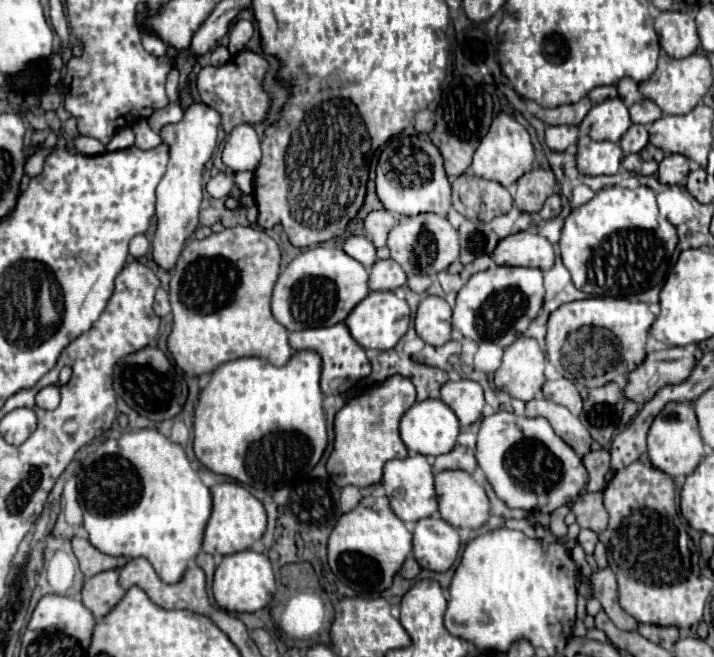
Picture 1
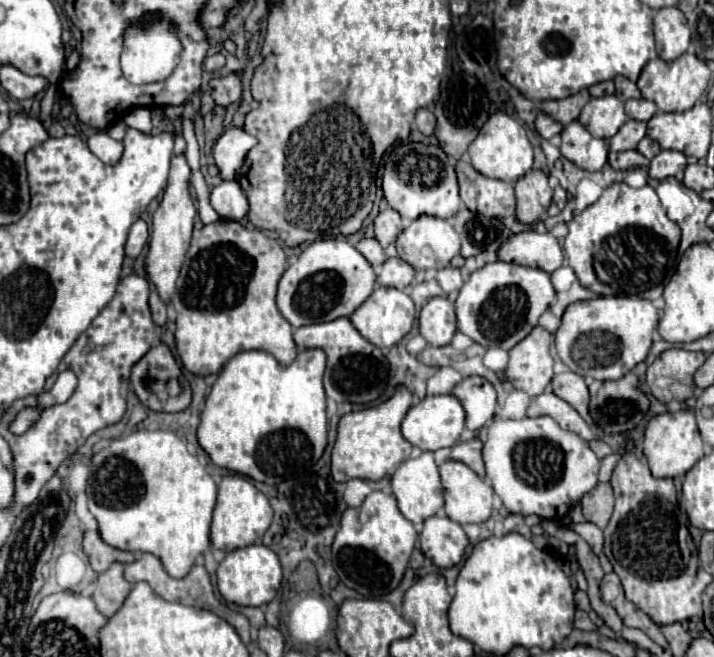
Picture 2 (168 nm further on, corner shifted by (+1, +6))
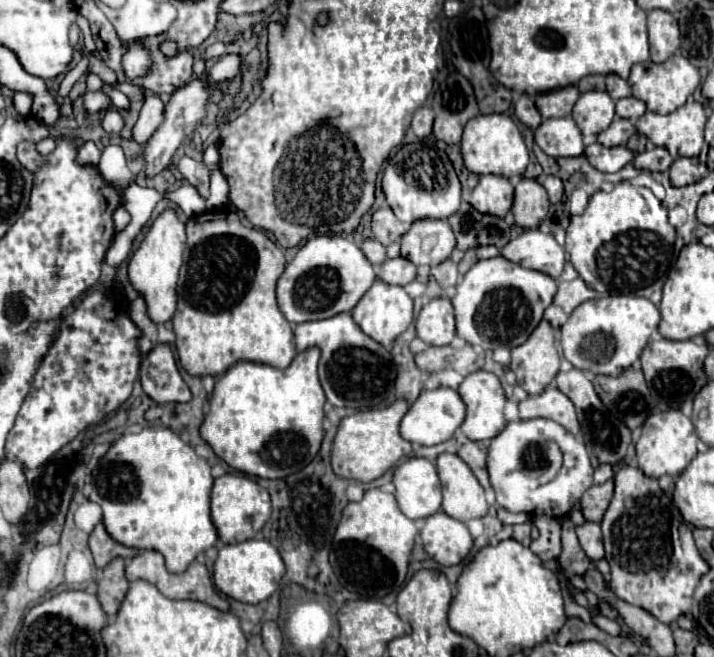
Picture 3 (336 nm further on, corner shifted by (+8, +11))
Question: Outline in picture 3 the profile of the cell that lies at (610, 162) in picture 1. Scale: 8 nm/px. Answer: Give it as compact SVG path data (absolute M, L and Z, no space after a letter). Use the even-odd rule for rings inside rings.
M571 117L543 119L535 129L535 143L551 157L583 155L583 135Z

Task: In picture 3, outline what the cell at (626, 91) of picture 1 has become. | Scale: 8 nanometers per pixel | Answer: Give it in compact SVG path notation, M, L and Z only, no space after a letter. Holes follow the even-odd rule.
M607 75L607 93L611 93L613 101L619 101L623 97L631 97L631 87L619 75Z

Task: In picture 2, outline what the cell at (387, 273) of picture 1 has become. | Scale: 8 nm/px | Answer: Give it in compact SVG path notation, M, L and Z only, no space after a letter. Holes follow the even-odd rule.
M386 258L386 262L382 264L376 282L380 286L392 286L398 290L404 290L406 286L412 284L414 278L414 268L404 262L402 258Z

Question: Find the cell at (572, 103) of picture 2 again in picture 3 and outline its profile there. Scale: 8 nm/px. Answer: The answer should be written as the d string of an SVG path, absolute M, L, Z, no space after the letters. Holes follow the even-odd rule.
M575 85L537 95L537 109L541 117L567 117L571 115L571 109L575 101L579 99L579 89Z

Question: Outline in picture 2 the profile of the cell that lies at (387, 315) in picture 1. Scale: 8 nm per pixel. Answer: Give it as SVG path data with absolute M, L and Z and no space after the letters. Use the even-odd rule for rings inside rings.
M378 286L374 290L374 294L370 294L370 298L350 316L350 320L352 320L354 328L368 342L372 342L378 348L390 348L394 344L398 344L410 332L410 328L414 324L414 316L416 316L414 302L412 302L412 298L406 292L402 292L398 288Z

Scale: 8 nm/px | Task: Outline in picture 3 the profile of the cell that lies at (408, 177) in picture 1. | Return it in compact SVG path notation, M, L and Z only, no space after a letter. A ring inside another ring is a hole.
M433 139L403 145L389 161L383 173L383 191L395 217L403 223L415 223L419 219L447 219L461 205L461 183L457 173Z

